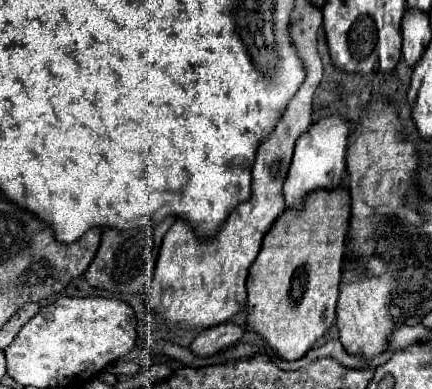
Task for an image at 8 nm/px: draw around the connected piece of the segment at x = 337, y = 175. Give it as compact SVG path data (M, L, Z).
M331 116L331 118L321 118L317 124L313 124L303 138L297 140L295 144L295 154L293 154L293 162L287 174L287 180L283 184L283 198L285 198L285 210L301 210L303 208L303 200L319 190L319 188L337 188L343 172L347 170L347 162L345 162L345 154L347 154L347 122L343 118Z

